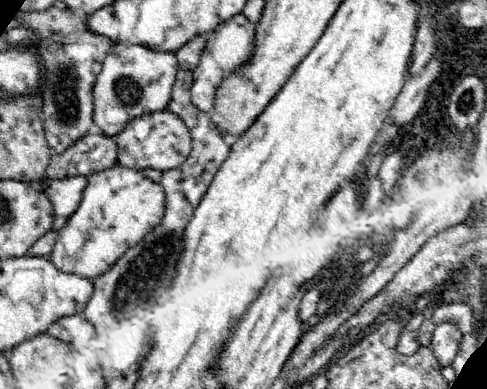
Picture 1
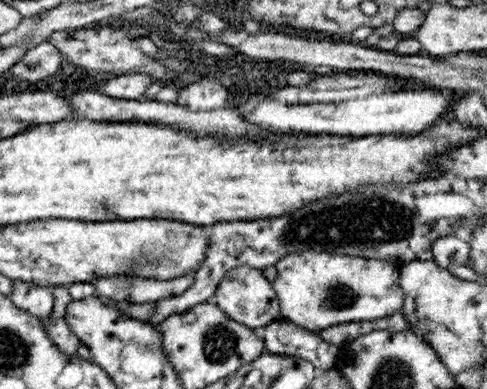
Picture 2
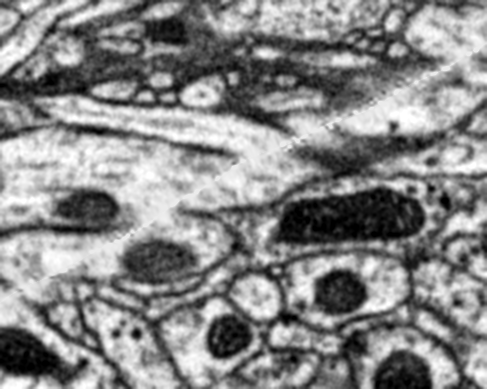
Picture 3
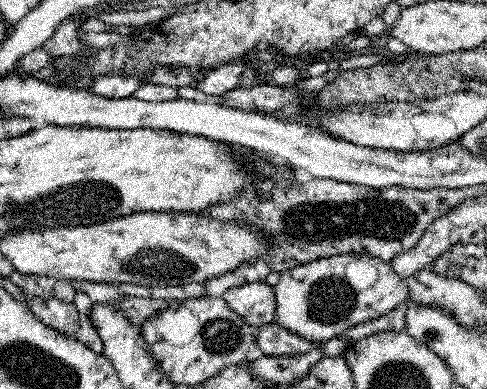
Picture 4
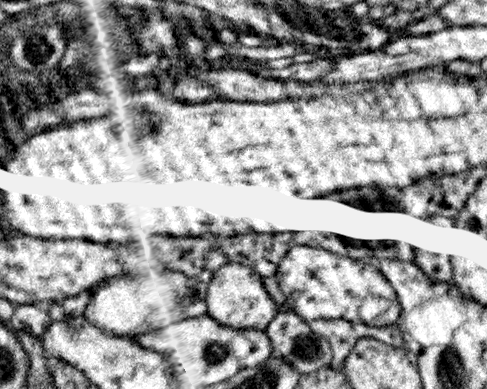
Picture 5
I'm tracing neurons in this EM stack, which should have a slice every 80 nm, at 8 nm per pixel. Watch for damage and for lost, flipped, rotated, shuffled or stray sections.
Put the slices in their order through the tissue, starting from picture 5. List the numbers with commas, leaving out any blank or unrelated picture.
5, 1, 2, 3, 4

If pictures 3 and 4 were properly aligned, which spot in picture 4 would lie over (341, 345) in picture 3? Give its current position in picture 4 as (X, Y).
(335, 354)

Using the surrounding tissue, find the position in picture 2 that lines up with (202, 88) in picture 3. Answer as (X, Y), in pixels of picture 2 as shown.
(209, 84)

